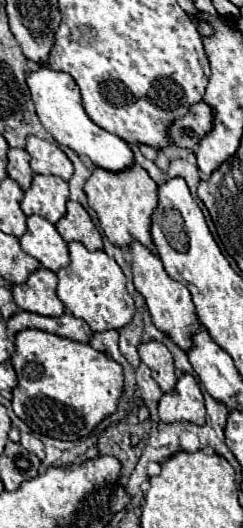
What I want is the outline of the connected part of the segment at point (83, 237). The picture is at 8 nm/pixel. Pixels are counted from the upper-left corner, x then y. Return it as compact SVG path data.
M68 201L66 209L68 209L66 215L56 223L56 229L62 235L62 239L66 243L80 241L90 251L102 249L102 235L92 223L92 217L88 215L88 211L80 203L74 203L74 201Z

